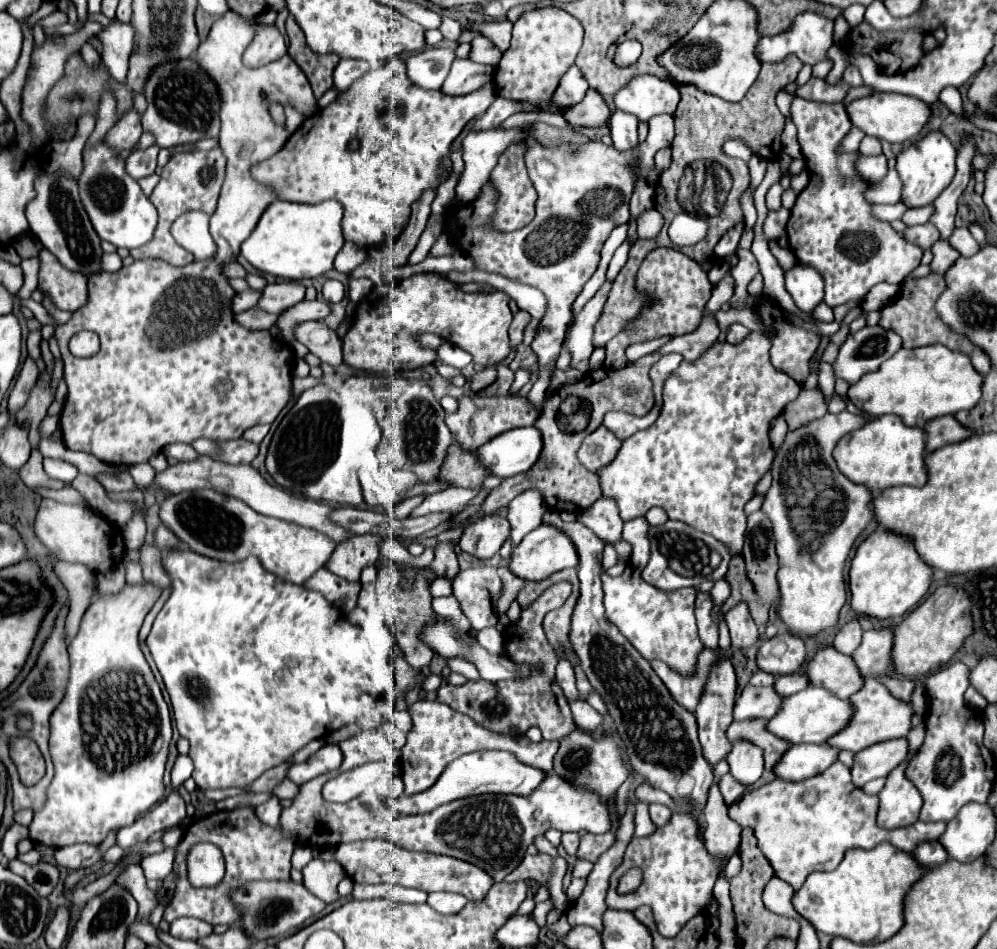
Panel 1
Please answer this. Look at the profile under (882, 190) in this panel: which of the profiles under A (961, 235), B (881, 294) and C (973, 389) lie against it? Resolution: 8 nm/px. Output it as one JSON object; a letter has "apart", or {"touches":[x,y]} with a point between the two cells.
{"A":"apart","B":"apart","C":"apart"}

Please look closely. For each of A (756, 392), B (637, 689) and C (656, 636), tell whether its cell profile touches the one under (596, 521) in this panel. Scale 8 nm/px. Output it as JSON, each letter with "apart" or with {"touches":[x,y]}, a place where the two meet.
{"A":{"touches":[616,506]},"B":{"touches":[591,531]},"C":{"touches":[622,530]}}

